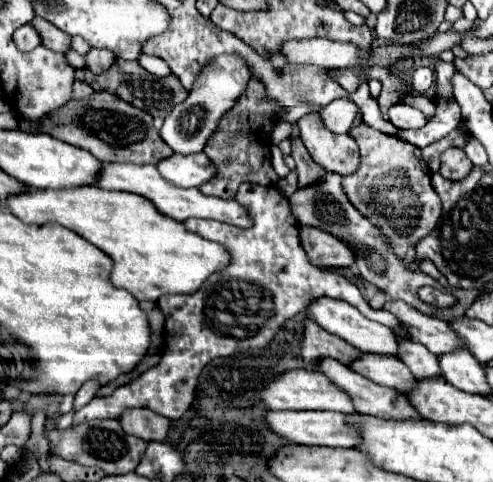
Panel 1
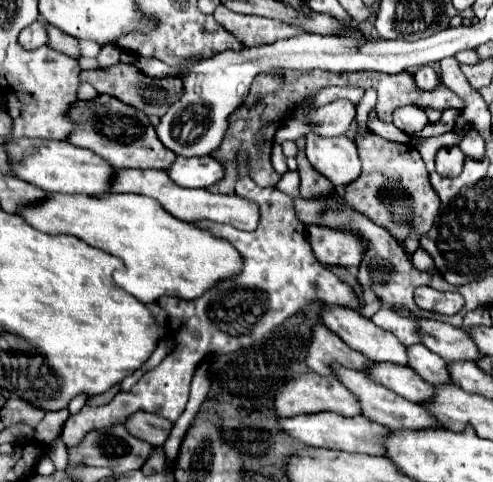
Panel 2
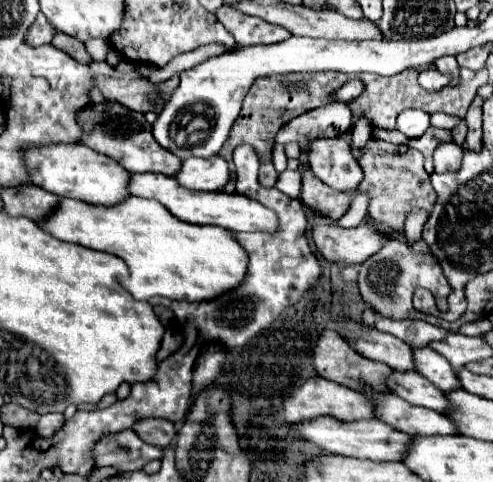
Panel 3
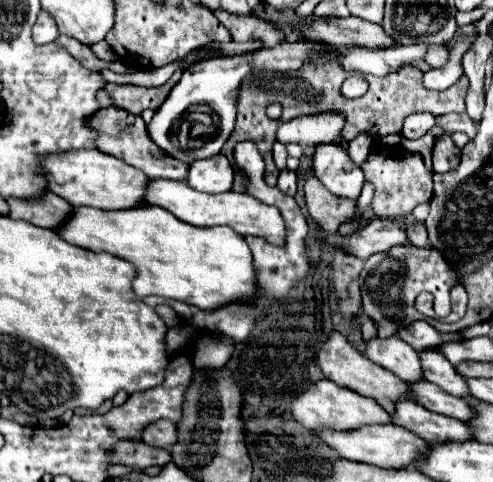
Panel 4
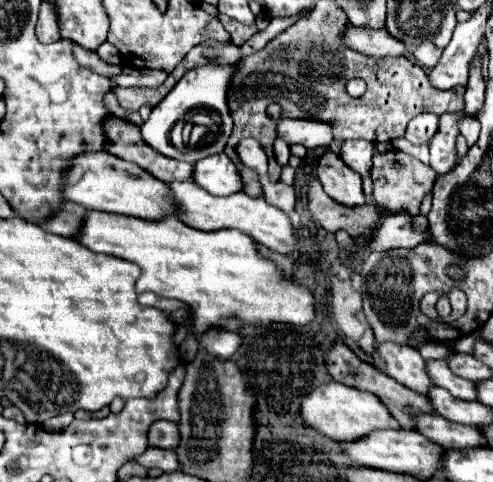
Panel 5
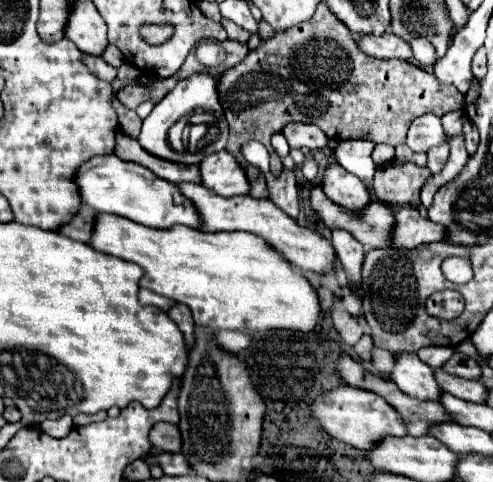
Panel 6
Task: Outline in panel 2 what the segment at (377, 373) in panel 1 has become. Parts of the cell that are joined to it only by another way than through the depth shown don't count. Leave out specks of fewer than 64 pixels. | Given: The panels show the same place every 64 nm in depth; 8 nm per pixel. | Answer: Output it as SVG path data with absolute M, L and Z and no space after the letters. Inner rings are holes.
M378 362L370 368L370 378L376 384L382 384L396 392L398 396L414 402L424 404L434 398L434 386L422 380L410 366L398 366L390 362Z

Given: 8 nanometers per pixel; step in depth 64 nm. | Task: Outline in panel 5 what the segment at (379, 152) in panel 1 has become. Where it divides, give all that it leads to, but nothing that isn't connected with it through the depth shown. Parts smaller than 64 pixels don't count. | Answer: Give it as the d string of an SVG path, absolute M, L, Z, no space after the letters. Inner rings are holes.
M390 152L382 158L382 162L374 162L372 166L372 182L374 182L374 202L378 208L386 212L400 212L408 210L410 214L420 214L420 202L422 198L432 190L434 180L438 178L436 172L432 172L430 166L422 164L420 160L402 154L402 152Z

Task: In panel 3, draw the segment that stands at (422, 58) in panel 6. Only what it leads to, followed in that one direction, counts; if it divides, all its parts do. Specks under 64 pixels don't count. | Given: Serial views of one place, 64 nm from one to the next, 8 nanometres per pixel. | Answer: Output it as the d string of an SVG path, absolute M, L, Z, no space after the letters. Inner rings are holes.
M444 56L444 58L440 58L440 60L434 60L434 66L436 66L440 72L452 72L454 78L452 78L450 84L458 84L458 80L460 80L460 68L458 68L454 56Z

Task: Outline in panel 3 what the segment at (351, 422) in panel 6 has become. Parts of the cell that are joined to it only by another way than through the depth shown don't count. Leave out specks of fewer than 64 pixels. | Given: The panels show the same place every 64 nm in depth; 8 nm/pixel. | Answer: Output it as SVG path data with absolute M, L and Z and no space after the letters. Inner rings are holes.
M318 376L318 378L306 380L300 388L296 388L292 392L290 398L284 400L284 414L286 414L286 420L290 424L308 422L308 420L314 420L316 416L332 416L336 420L354 422L354 420L370 420L370 418L376 418L376 406L364 394L360 394L360 392L356 392L352 388L340 386L336 382L324 380L324 378Z

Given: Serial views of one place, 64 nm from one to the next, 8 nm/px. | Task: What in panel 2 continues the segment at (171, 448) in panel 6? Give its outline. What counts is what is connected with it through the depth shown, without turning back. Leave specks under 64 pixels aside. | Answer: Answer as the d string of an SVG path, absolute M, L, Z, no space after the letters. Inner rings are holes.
M136 412L126 422L126 430L130 434L134 434L136 438L140 438L140 440L156 446L156 448L164 446L172 426L174 424L170 420L154 416L154 414L148 414L148 412Z

